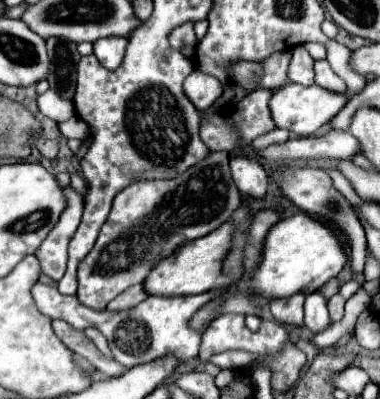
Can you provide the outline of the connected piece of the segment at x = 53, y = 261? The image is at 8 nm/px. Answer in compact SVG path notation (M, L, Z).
M66 187L64 195L68 197L68 209L62 213L58 225L52 229L52 233L44 239L44 243L36 251L36 259L40 261L44 275L64 275L68 261L66 249L74 231L78 229L84 209L82 197L72 187Z

